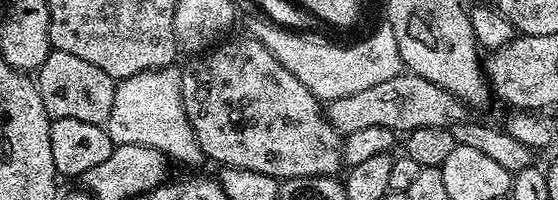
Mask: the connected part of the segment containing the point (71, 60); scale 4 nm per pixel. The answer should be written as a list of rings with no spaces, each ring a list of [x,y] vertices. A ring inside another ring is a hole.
[[[51,49],[37,70],[37,84],[41,103],[45,103],[48,117],[81,119],[81,123],[106,126],[113,111],[113,95],[117,81],[116,78],[105,75],[101,67],[93,67],[93,63],[80,59],[77,55],[69,55],[69,51]]]

